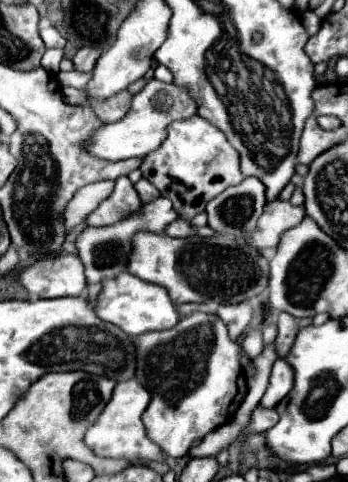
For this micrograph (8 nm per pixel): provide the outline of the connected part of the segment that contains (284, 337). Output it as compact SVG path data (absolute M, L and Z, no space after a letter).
M282 312L278 316L278 338L276 338L276 346L278 346L278 356L284 358L290 350L290 346L294 344L294 338L298 334L298 330L302 326L308 326L312 322L312 318L296 318L288 312Z

